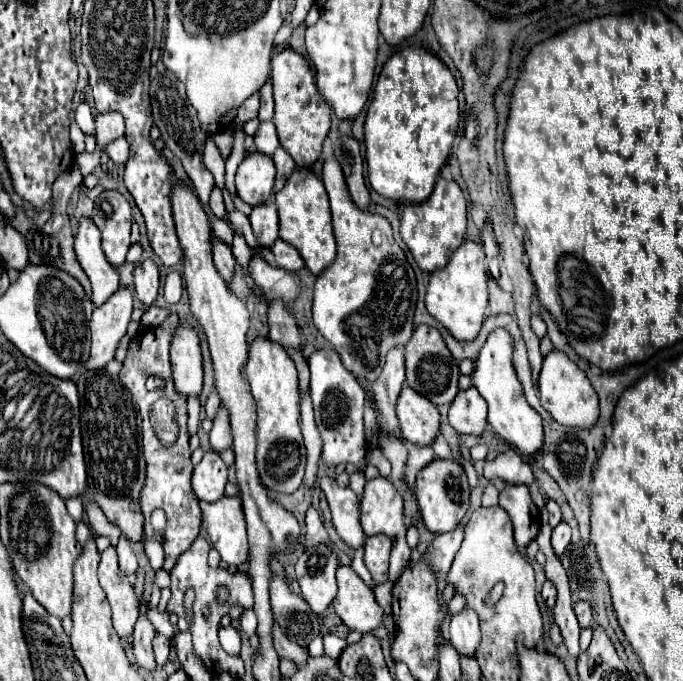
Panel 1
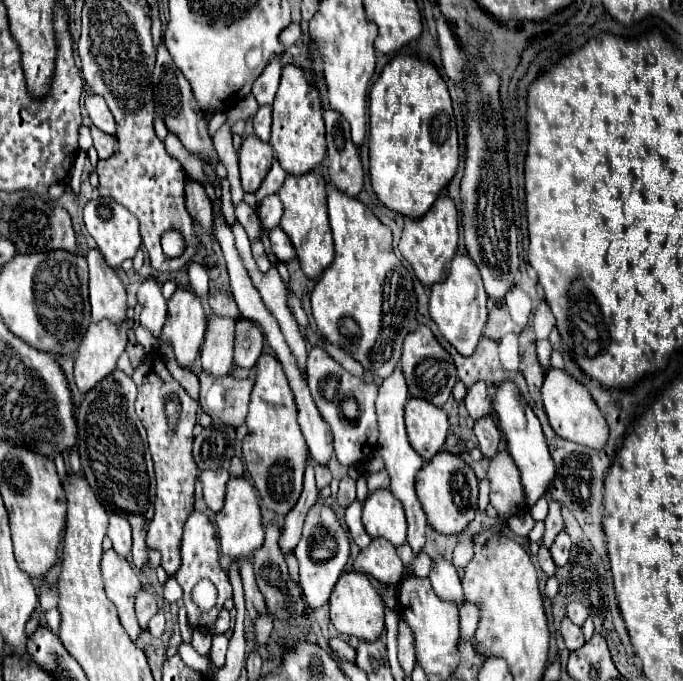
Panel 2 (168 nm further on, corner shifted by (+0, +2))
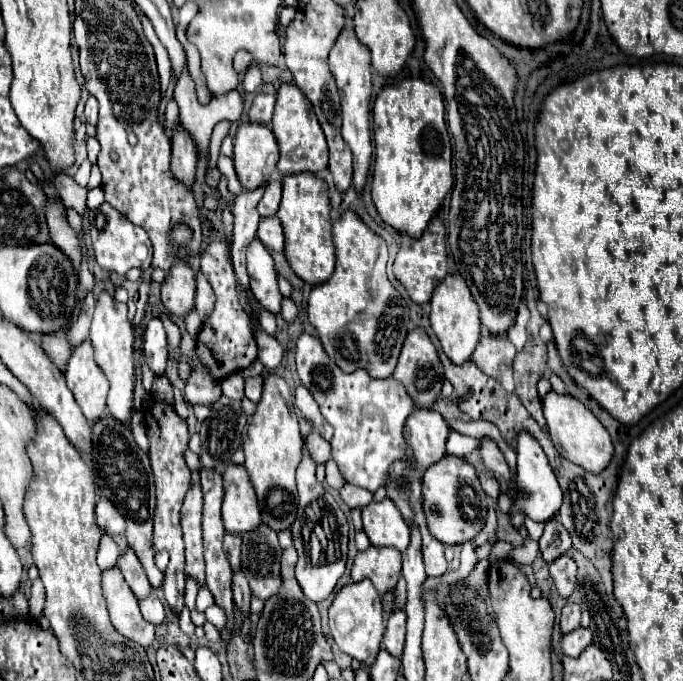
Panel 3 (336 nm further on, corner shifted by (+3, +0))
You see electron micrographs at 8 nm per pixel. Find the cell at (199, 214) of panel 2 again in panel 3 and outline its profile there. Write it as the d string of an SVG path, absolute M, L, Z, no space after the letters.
M181 125L177 127L173 135L171 171L173 171L175 181L181 181L181 185L185 185L187 189L193 187L195 171L197 171L197 149L193 141L189 139L189 135L181 129Z

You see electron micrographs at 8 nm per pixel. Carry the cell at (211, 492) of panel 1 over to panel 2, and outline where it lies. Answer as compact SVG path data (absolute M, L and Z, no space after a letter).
M226 469L218 471L200 471L200 479L204 485L204 501L206 505L216 513L220 507L224 507L224 495L226 495L226 483L230 479Z

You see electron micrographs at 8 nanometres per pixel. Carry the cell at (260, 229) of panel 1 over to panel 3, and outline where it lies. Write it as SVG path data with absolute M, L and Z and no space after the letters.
M271 179L267 183L263 199L257 205L257 211L261 217L273 217L279 209L279 203L281 203L281 179Z

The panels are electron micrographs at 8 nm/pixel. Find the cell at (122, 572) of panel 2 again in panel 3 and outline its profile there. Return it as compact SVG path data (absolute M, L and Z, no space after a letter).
M117 565L101 573L101 587L109 607L113 627L129 641L141 647L149 647L153 643L155 627L151 627L143 619L139 603L133 597L133 591L129 589L129 585L125 585L125 579Z

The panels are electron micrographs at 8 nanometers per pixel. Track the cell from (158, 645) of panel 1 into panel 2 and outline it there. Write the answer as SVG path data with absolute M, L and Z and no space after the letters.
M158 611L150 621L148 621L148 631L154 635L154 637L160 637L164 633L164 623L166 623L166 617L162 611Z

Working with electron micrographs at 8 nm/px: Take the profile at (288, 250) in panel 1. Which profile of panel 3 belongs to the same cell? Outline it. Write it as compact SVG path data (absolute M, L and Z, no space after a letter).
M263 217L261 225L257 229L259 241L269 249L269 251L283 251L285 249L285 237L283 237L283 227L277 217Z

